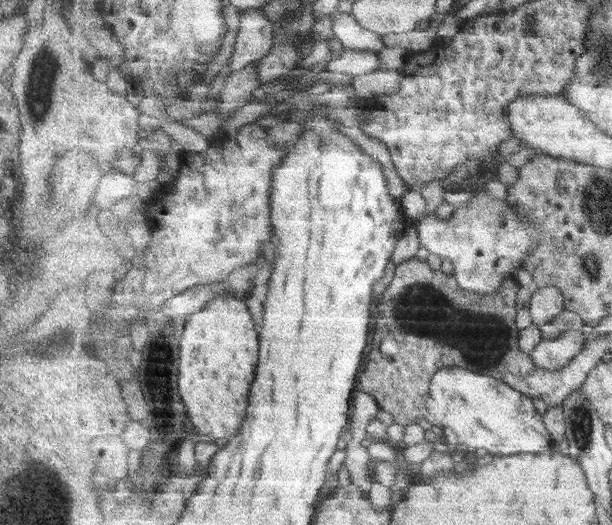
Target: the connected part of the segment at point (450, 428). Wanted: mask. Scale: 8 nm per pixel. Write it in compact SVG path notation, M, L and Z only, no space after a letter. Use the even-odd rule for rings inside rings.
M457 365L441 368L431 380L431 396L437 402L451 402L451 406L447 406L447 418L443 418L449 444L465 444L470 450L484 448L501 456L539 454L554 448L546 422L537 412L533 400L497 377L471 372Z

